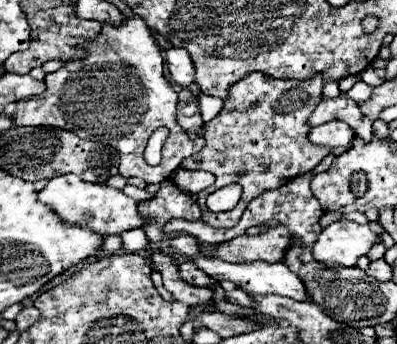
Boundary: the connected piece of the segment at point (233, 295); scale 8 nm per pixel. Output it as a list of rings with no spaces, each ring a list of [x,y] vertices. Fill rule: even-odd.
[[[235,288],[233,292],[229,292],[227,300],[233,302],[233,304],[237,304],[237,306],[247,306],[247,308],[253,308],[253,302],[255,302],[253,296],[247,294],[247,292],[243,292],[241,288]]]

